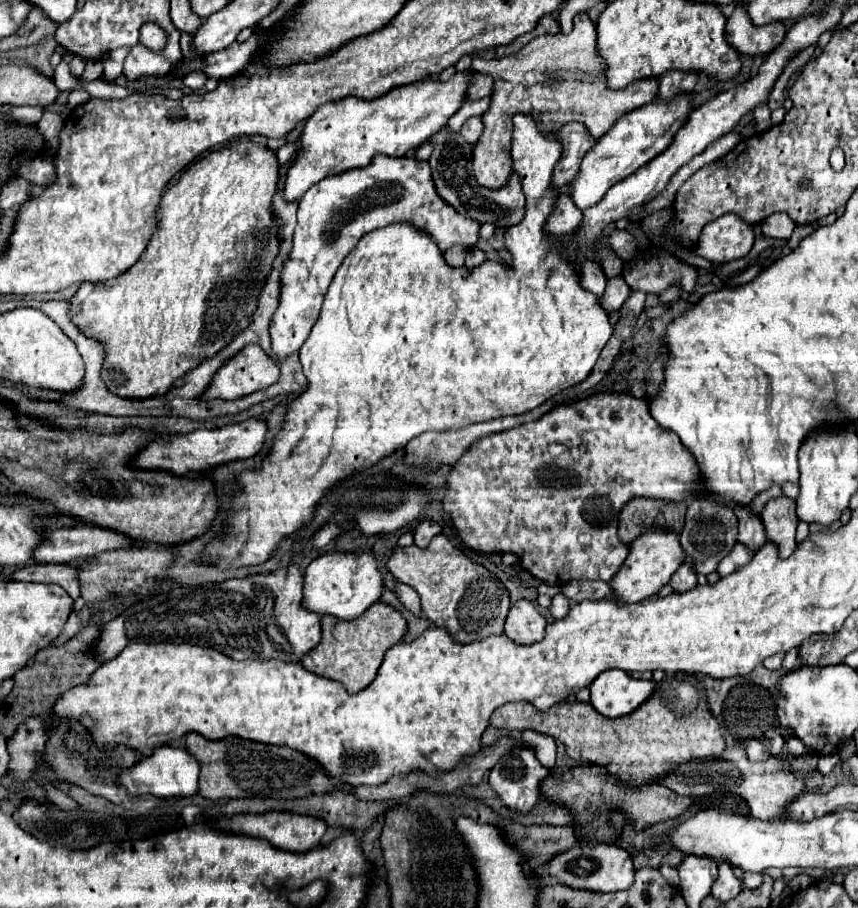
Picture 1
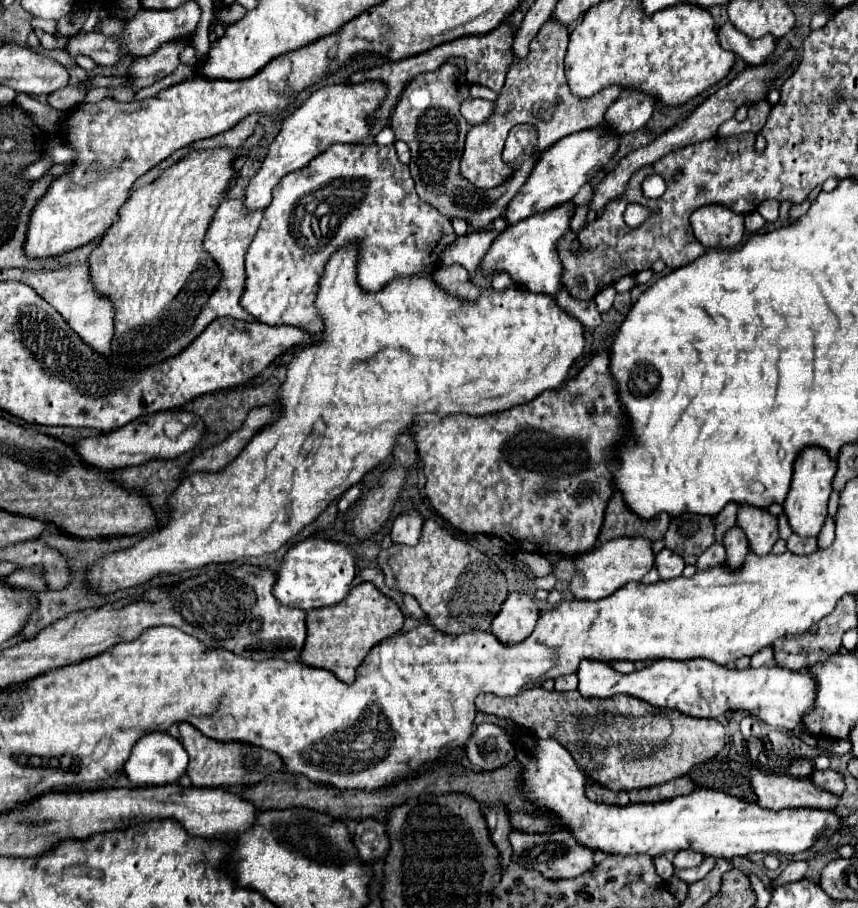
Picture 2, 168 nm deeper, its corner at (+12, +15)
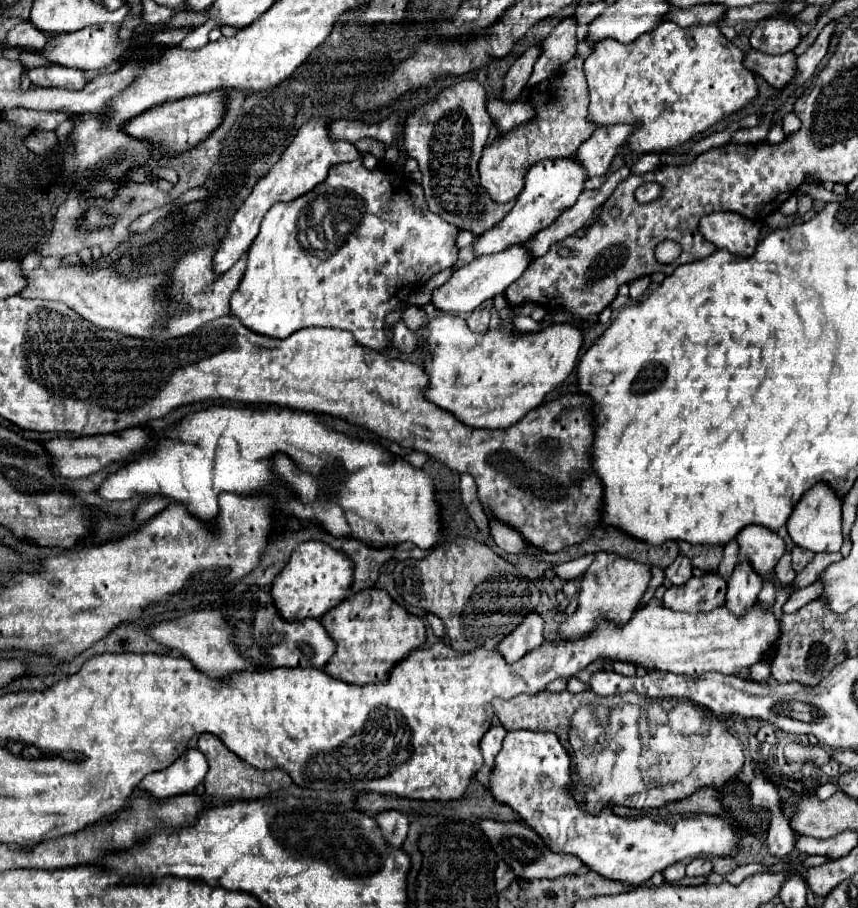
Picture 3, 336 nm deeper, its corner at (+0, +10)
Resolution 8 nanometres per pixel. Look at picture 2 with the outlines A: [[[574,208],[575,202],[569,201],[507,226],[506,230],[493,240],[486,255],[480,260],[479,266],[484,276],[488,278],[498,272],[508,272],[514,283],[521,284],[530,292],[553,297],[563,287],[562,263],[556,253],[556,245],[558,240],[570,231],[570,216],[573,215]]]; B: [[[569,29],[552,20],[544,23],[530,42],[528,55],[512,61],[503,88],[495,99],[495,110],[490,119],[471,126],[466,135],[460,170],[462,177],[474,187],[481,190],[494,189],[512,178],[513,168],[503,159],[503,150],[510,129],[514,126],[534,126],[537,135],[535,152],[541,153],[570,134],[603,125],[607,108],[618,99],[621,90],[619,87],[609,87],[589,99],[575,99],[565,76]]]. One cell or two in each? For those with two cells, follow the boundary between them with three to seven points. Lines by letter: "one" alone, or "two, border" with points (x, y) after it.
A: one
B: one

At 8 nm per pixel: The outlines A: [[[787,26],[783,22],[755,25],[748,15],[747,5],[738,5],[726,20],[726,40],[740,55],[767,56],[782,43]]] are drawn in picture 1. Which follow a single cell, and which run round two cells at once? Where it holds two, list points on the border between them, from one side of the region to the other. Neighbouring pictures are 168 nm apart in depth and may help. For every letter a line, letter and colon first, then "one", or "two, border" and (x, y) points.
A: one

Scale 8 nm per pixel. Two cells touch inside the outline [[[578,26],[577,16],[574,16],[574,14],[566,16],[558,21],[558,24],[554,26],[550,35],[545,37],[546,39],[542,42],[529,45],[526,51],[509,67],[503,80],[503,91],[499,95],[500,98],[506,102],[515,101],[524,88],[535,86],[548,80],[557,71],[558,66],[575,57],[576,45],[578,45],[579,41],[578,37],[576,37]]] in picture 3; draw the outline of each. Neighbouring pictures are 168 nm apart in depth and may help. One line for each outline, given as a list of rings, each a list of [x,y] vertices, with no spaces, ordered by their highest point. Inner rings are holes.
[[[574,14],[558,21],[550,35],[541,42],[540,58],[535,61],[528,87],[548,80],[557,71],[558,66],[575,57],[579,41],[576,37],[578,26],[577,16]]]
[[[541,42],[533,43],[509,67],[503,80],[503,91],[499,95],[503,101],[515,101],[522,90],[528,87],[527,84],[534,70],[535,61],[540,58],[540,54]]]

